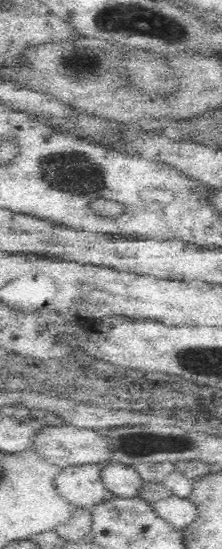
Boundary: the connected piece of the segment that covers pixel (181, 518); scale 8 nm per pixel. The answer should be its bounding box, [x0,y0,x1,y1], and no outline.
[151,495,199,528]

